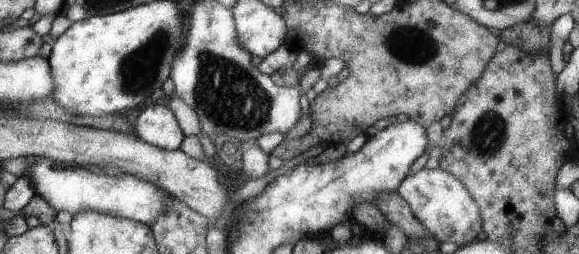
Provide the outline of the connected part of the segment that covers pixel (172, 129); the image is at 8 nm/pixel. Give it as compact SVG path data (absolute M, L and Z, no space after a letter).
M147 102L135 117L134 134L152 146L171 151L178 149L180 140L185 137L172 112L162 104Z

